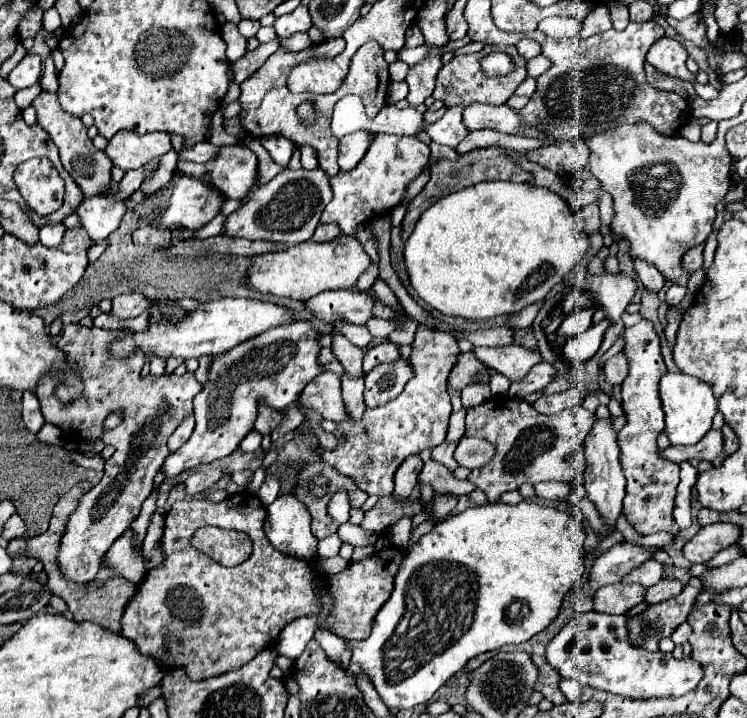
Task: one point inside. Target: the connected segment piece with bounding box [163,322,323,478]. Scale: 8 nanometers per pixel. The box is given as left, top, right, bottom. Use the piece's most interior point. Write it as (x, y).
(274, 366)

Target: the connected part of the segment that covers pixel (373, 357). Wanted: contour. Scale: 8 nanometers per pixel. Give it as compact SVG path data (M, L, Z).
M381 342L381 344L377 344L373 350L369 350L365 354L363 370L371 372L373 366L377 366L381 362L395 362L397 358L399 358L399 346L391 344L391 342Z

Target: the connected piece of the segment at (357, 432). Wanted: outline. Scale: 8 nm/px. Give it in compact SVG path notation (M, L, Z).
M419 326L413 340L411 362L415 368L415 378L409 380L405 390L391 402L379 408L365 408L361 420L353 420L349 414L337 424L335 436L339 440L335 450L319 446L323 462L337 468L343 476L351 478L359 490L369 496L389 496L393 492L395 470L403 464L405 456L421 454L427 448L435 448L445 440L451 398L447 392L447 378L457 362L459 346L457 340L439 330Z

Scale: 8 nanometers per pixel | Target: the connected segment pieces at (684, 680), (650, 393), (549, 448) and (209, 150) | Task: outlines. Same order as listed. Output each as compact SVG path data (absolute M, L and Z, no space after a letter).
M587 612L565 622L561 632L547 644L547 662L565 678L637 700L683 696L695 690L703 678L703 666L691 658L675 660L673 654L651 654L633 648L627 640L627 616L609 616L599 612Z
M641 320L635 326L623 330L625 346L623 354L629 362L629 374L621 384L623 394L623 410L625 410L625 426L617 434L617 442L621 448L621 468L627 478L627 496L623 500L623 514L631 522L631 526L639 534L653 534L659 530L677 532L673 520L673 502L675 490L679 484L679 466L661 458L657 452L655 438L665 428L665 412L661 410L661 398L657 390L657 382L661 374L667 372L665 362L659 350L659 336L653 328L651 320Z
M497 396L495 400L489 398L483 404L469 408L465 436L485 438L495 444L495 456L485 466L471 470L469 480L487 494L489 502L499 502L503 492L519 490L525 482L573 482L585 472L583 444L593 426L591 420L591 414L583 406L545 416L523 400L511 400L509 396Z
M201 142L201 148L193 148L193 152L191 150L181 150L181 156L185 158L185 160L193 160L193 162L201 162L201 164L205 164L205 162L209 162L213 156L217 156L217 146L213 146L211 142Z

